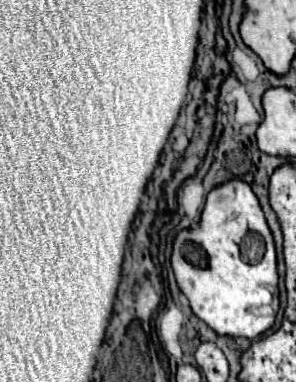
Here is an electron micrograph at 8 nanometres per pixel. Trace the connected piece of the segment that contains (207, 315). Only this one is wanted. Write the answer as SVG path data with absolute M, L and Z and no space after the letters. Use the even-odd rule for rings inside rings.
M228 181L210 191L200 227L196 231L182 231L174 241L172 269L194 315L218 335L244 337L252 341L274 325L280 309L276 245L260 203L244 181ZM194 255L206 255L206 265L196 265Z

